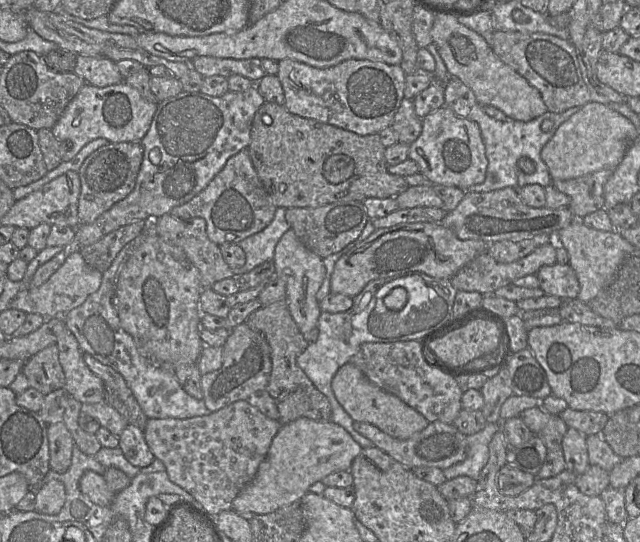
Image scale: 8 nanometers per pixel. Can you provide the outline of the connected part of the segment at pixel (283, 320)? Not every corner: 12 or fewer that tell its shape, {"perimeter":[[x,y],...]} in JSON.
{"perimeter":[[281,299],[245,323],[271,348],[267,390],[281,425],[331,421],[328,398],[297,365],[309,343]]}

